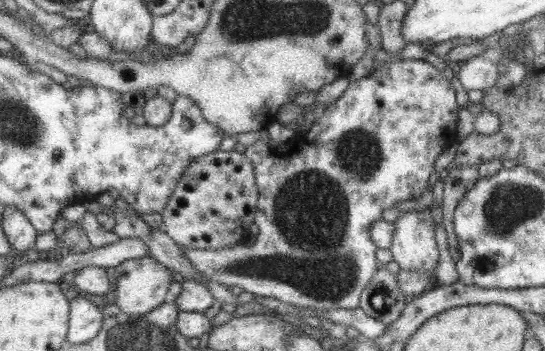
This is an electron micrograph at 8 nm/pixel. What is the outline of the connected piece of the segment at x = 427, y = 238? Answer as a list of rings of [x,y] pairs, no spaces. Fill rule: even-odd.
[[[430,209],[402,212],[392,225],[393,236],[388,249],[393,261],[401,269],[425,271],[431,276],[437,264],[438,248]]]

